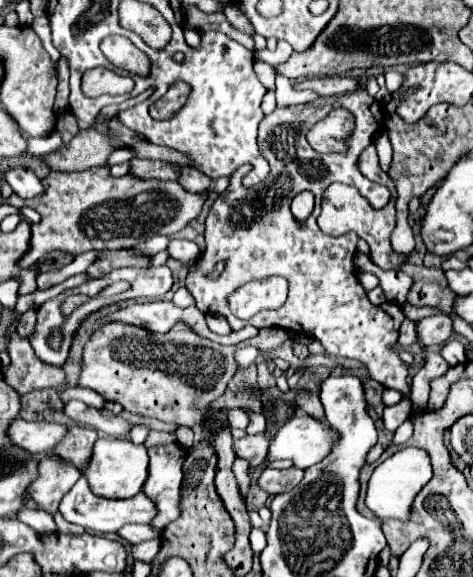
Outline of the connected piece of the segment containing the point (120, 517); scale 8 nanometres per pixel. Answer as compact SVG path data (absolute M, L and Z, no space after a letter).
M80 476L80 480L72 486L70 494L66 494L66 498L62 498L60 512L64 514L64 518L68 522L78 524L86 532L92 532L92 534L110 534L110 532L116 534L126 524L150 524L158 514L156 502L152 498L148 498L146 494L138 494L138 496L126 498L126 500L112 500L112 498L96 496L84 476Z

